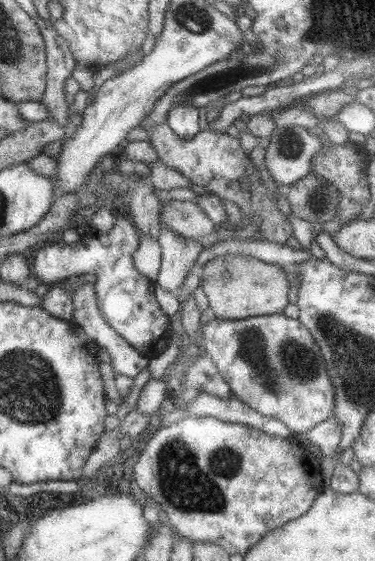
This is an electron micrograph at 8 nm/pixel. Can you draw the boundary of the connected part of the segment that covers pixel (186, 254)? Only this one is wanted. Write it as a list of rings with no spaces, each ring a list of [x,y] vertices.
[[[160,222],[157,240],[160,247],[160,267],[155,283],[168,293],[177,295],[189,268],[202,249],[203,241],[177,236]]]

